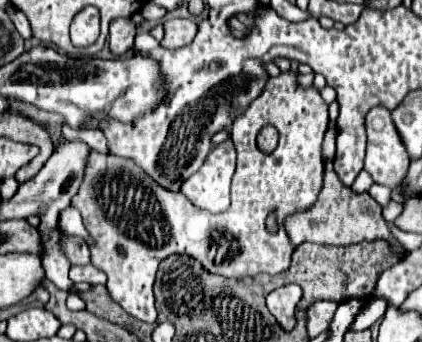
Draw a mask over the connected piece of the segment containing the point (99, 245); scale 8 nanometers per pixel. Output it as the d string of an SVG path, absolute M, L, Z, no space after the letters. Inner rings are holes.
M291 70L281 72L277 78L269 78L263 94L251 102L251 106L239 116L231 128L231 138L237 148L237 170L231 184L231 206L221 214L203 212L197 208L185 194L171 192L155 184L137 164L127 158L91 152L89 164L85 170L85 180L79 188L79 194L71 200L71 204L81 212L83 224L95 240L91 248L91 264L97 266L107 274L107 290L111 298L131 316L153 324L157 320L155 298L153 298L153 284L157 276L157 268L161 260L173 254L187 254L193 256L205 270L223 278L245 278L265 274L279 274L289 268L291 254L295 246L285 232L285 216L295 212L309 210L315 200L317 192L323 184L323 158L321 158L321 140L329 124L327 104L323 102L321 94L311 88L299 88L297 76ZM263 126L275 126L279 132L279 144L271 154L265 154L257 146L257 134ZM271 210L277 210L279 232L267 234L265 218ZM117 246L123 246L125 256L117 254Z

